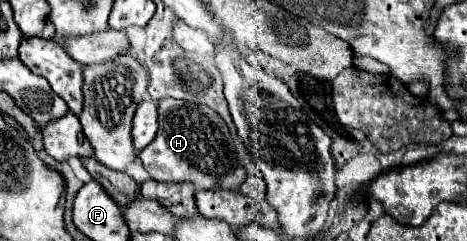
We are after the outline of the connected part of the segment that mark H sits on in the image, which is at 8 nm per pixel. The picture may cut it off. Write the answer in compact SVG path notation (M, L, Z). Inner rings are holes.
M176 98L158 100L158 132L156 138L140 152L140 160L154 180L190 180L196 190L238 190L246 178L246 172L236 158L228 126L220 114L208 106Z

